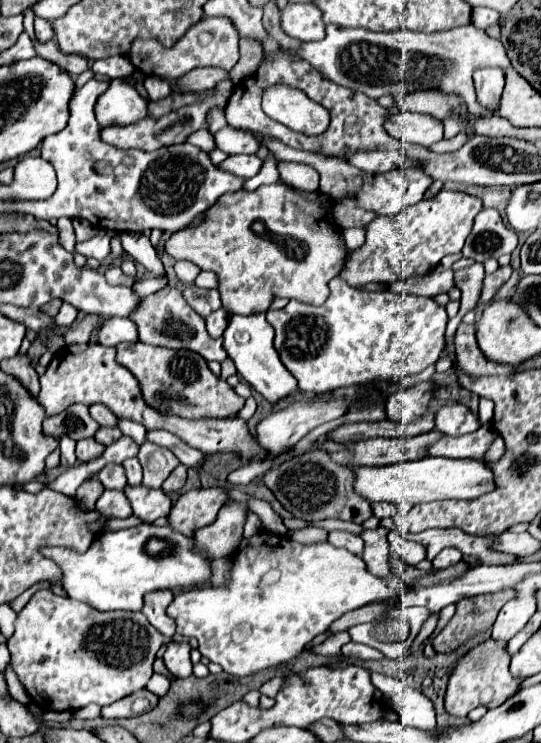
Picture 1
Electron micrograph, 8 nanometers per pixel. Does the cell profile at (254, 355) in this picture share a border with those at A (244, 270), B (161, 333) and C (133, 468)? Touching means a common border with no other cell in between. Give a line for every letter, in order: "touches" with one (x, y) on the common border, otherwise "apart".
A: touches (246, 314)
B: touches (224, 348)
C: apart

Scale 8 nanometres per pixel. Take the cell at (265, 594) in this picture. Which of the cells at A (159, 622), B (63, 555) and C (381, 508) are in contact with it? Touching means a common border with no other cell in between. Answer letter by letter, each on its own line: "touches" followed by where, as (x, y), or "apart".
A: touches (172, 616)
B: touches (195, 586)
C: apart

